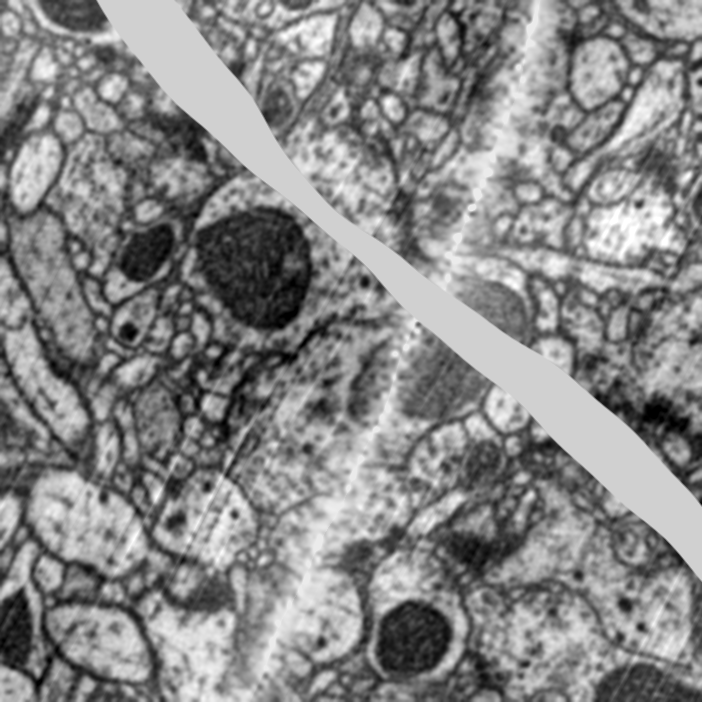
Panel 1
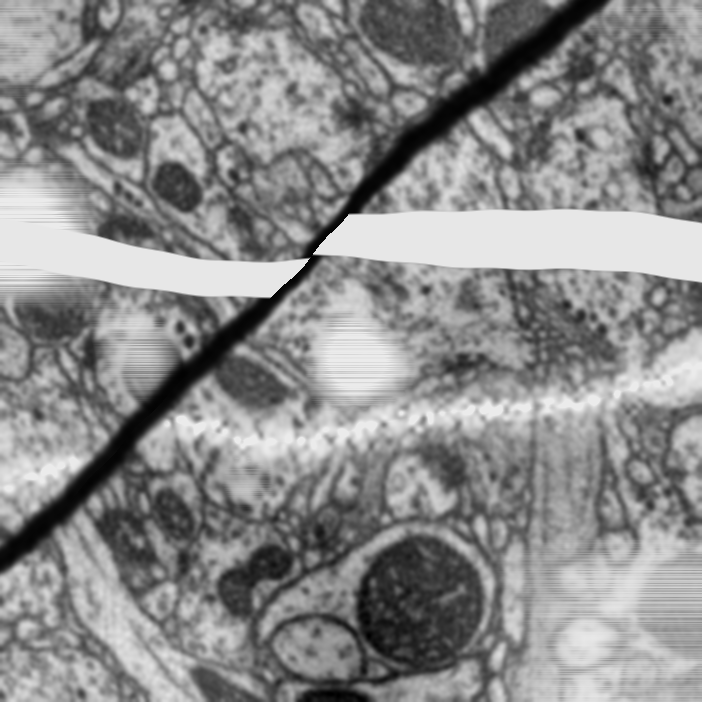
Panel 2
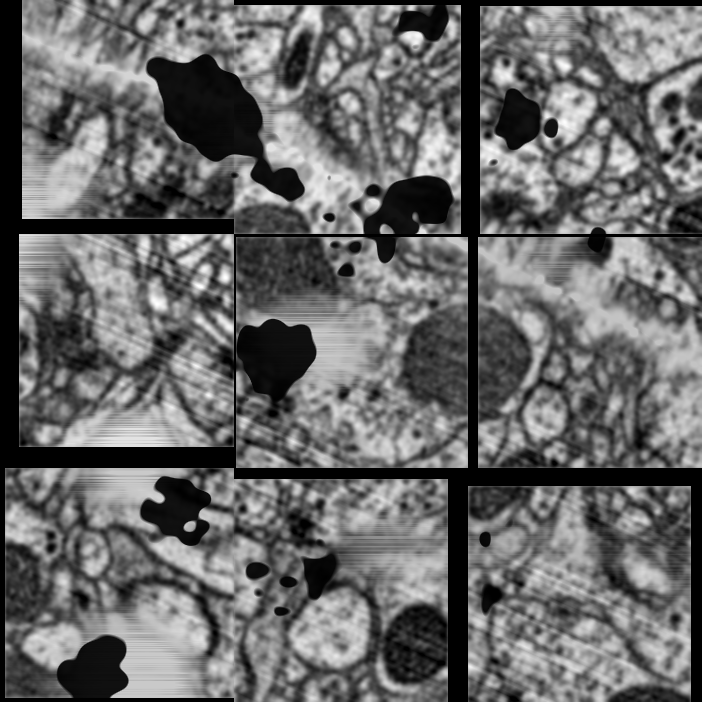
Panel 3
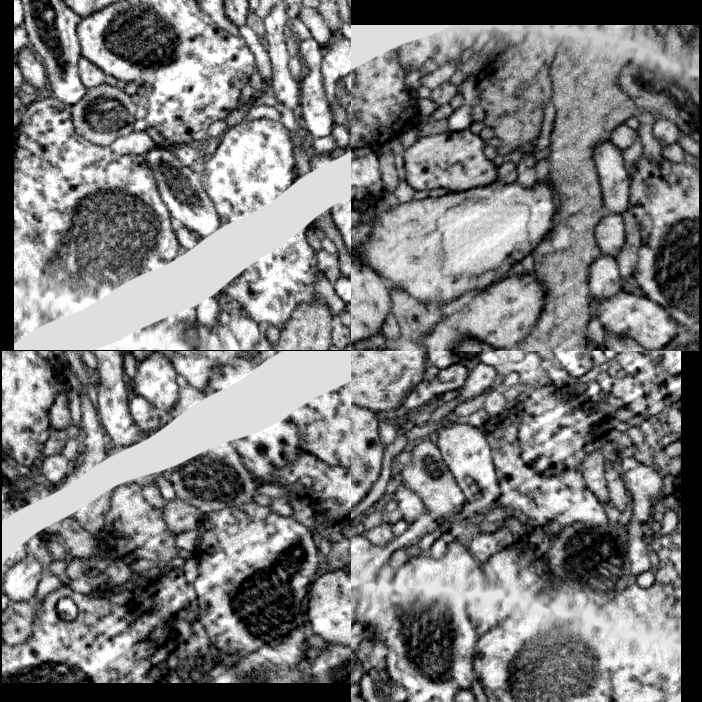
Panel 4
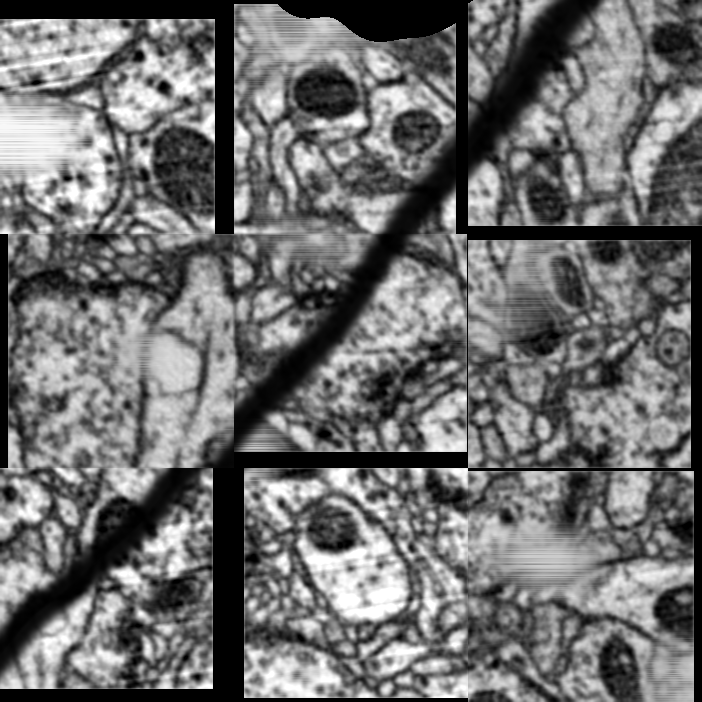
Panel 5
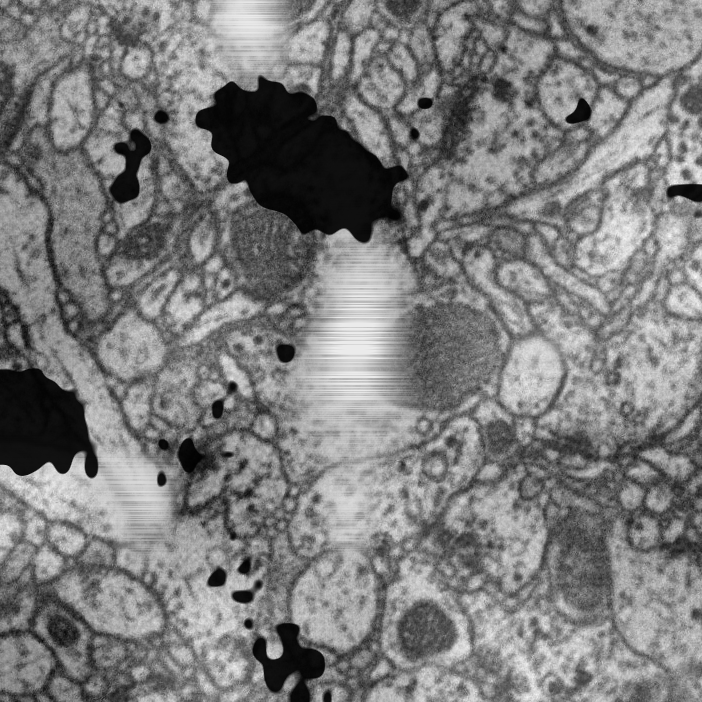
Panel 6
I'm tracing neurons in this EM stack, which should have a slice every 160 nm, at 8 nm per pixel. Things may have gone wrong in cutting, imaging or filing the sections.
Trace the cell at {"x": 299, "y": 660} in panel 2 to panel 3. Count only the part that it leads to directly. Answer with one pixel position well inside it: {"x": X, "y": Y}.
{"x": 334, "y": 631}

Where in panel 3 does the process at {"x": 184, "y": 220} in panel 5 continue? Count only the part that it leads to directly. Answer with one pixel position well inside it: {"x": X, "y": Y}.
{"x": 577, "y": 168}

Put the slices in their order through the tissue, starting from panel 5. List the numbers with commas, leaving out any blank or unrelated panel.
5, 6, 1, 3, 4, 2

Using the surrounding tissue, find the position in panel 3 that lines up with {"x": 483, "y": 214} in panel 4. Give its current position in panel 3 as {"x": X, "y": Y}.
{"x": 225, "y": 534}

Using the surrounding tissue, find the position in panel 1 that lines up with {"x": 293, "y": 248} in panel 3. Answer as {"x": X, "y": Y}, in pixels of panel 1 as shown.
{"x": 270, "y": 255}

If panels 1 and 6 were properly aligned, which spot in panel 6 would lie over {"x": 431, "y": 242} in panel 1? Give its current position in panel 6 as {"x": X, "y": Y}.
{"x": 418, "y": 245}

